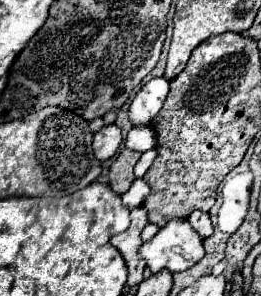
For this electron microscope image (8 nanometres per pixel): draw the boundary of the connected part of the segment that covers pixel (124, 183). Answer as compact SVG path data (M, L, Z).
M122 149L116 155L116 159L112 161L108 177L110 177L110 187L116 193L124 193L130 187L130 183L134 181L134 165L138 163L138 159L140 159L140 153Z

